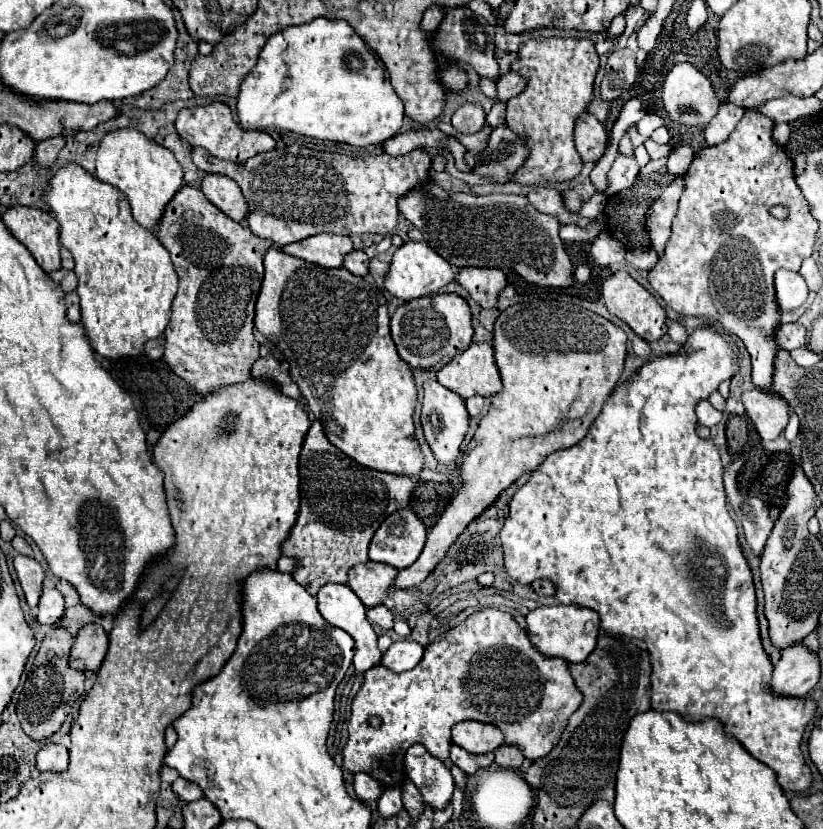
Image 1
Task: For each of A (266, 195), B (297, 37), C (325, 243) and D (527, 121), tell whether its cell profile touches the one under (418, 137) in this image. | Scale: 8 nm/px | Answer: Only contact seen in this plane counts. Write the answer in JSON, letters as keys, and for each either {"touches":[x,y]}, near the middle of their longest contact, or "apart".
{"A":{"touches":[406,153]},"B":{"touches":[391,136]},"C":"apart","D":"apart"}

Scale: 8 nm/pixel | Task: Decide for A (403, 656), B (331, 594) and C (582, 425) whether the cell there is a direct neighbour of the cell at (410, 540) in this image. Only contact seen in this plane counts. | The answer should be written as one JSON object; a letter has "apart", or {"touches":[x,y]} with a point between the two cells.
{"A":"apart","B":"apart","C":{"touches":[419,554]}}

